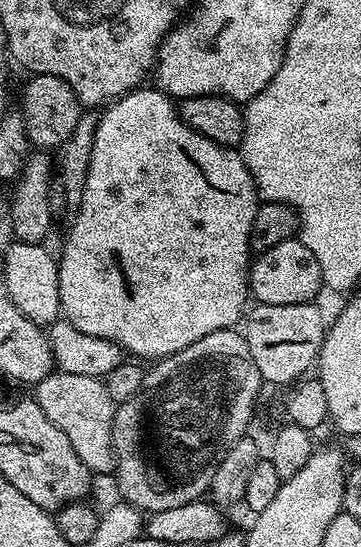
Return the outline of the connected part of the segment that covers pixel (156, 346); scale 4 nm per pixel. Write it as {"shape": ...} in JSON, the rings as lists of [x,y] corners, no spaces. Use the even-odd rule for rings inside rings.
{"shape":[[[145,85],[127,95],[122,95],[120,99],[110,102],[100,112],[94,145],[91,148],[90,168],[87,169],[86,188],[83,190],[83,205],[79,205],[77,214],[72,216],[70,223],[73,224],[69,227],[69,236],[65,239],[65,248],[62,249],[61,255],[59,251],[57,265],[59,301],[64,319],[75,325],[79,333],[113,341],[122,351],[141,361],[165,359],[168,355],[179,353],[179,349],[187,349],[187,345],[195,345],[195,341],[199,341],[199,337],[207,337],[207,333],[227,331],[236,328],[242,322],[251,299],[249,238],[251,225],[255,221],[255,213],[259,206],[257,187],[253,183],[247,165],[241,160],[240,150],[224,147],[203,137],[203,133],[195,133],[195,129],[188,127],[181,119],[178,104],[164,91],[150,87]]]}

